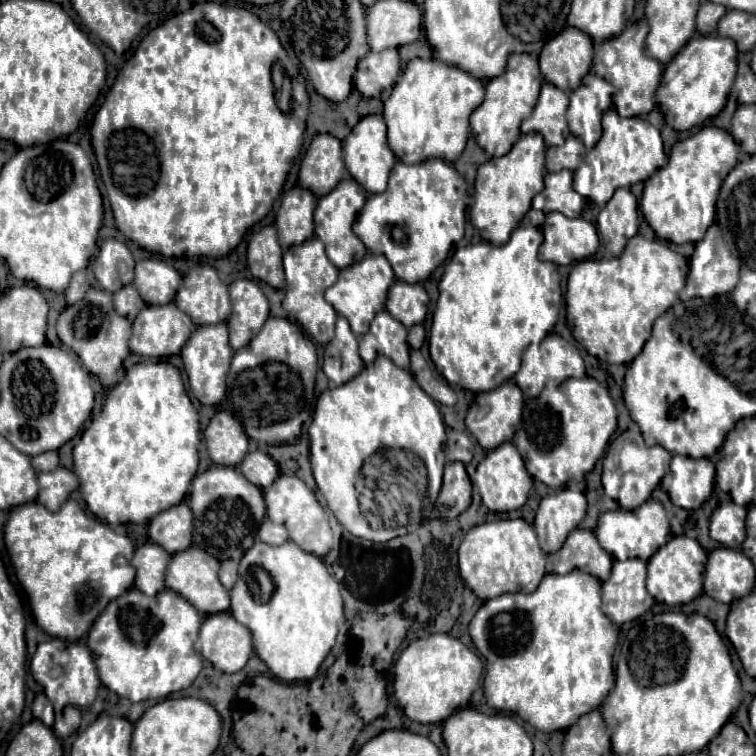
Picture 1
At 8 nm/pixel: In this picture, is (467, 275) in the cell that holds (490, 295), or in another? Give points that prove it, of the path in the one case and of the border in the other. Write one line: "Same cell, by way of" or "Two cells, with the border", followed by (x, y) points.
Same cell, by way of (475, 288)

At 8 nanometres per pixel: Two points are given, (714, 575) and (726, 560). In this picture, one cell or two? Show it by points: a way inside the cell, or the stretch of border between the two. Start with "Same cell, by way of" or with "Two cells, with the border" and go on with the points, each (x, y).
Same cell, by way of (721, 570)

